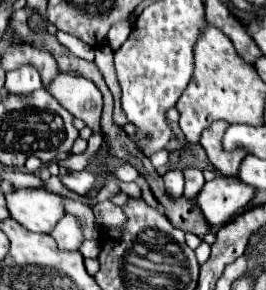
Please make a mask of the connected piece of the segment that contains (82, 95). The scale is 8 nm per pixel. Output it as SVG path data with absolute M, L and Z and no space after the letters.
M60 71L46 91L56 97L56 101L74 117L92 127L92 131L100 131L102 93L90 79L74 71Z

